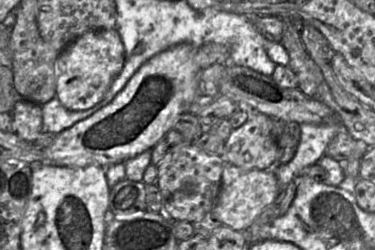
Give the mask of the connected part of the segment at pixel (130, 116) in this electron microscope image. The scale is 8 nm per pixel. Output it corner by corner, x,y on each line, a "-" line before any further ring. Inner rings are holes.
180,43
151,57
140,66
110,103
55,135
53,143
44,149
45,162
60,167
84,168
89,165
108,167
115,163
125,163
138,154
151,150
172,129
176,118
188,112
194,99
196,77
199,71
203,70
195,63
197,48
199,47
189,43

